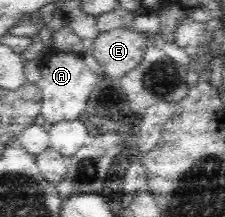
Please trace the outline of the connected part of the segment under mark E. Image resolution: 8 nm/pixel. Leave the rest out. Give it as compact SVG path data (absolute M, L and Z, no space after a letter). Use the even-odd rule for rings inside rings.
M118 28L100 33L94 42L93 55L103 73L117 81L139 66L146 55L148 40L141 32Z

